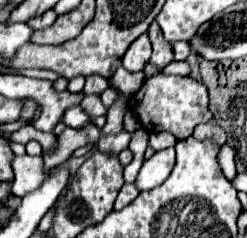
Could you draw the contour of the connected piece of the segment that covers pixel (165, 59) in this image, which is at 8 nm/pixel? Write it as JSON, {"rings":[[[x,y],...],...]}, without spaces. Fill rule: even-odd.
{"rings":[[[156,21],[150,25],[148,37],[150,37],[150,43],[152,43],[152,57],[150,57],[150,61],[144,69],[146,79],[152,77],[152,75],[158,75],[172,61],[172,45],[168,41],[164,41]]]}

